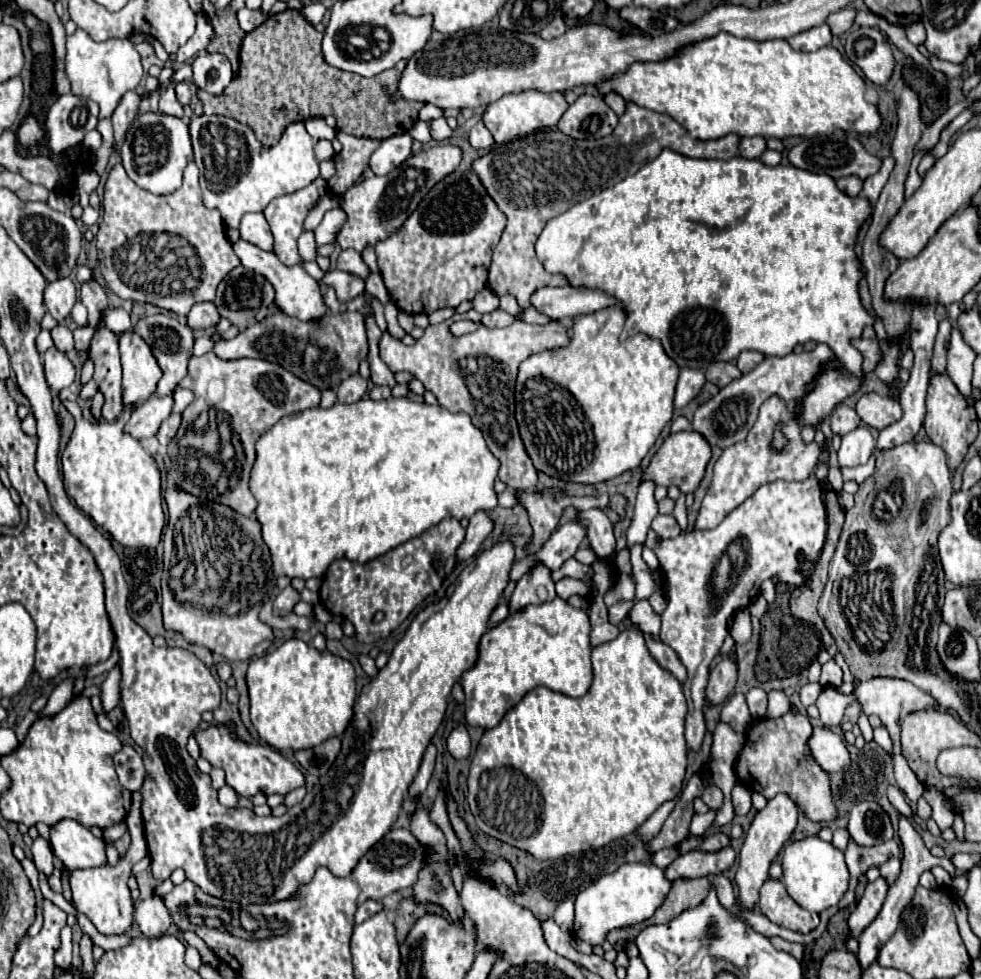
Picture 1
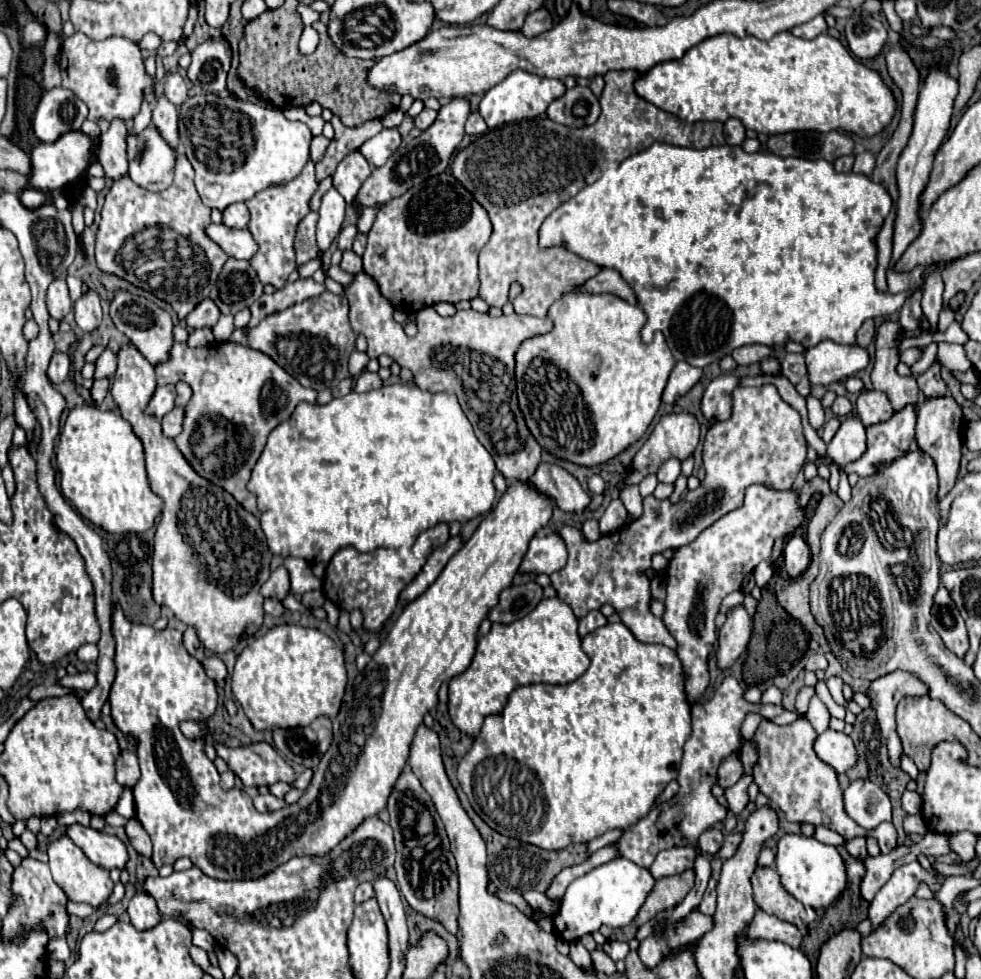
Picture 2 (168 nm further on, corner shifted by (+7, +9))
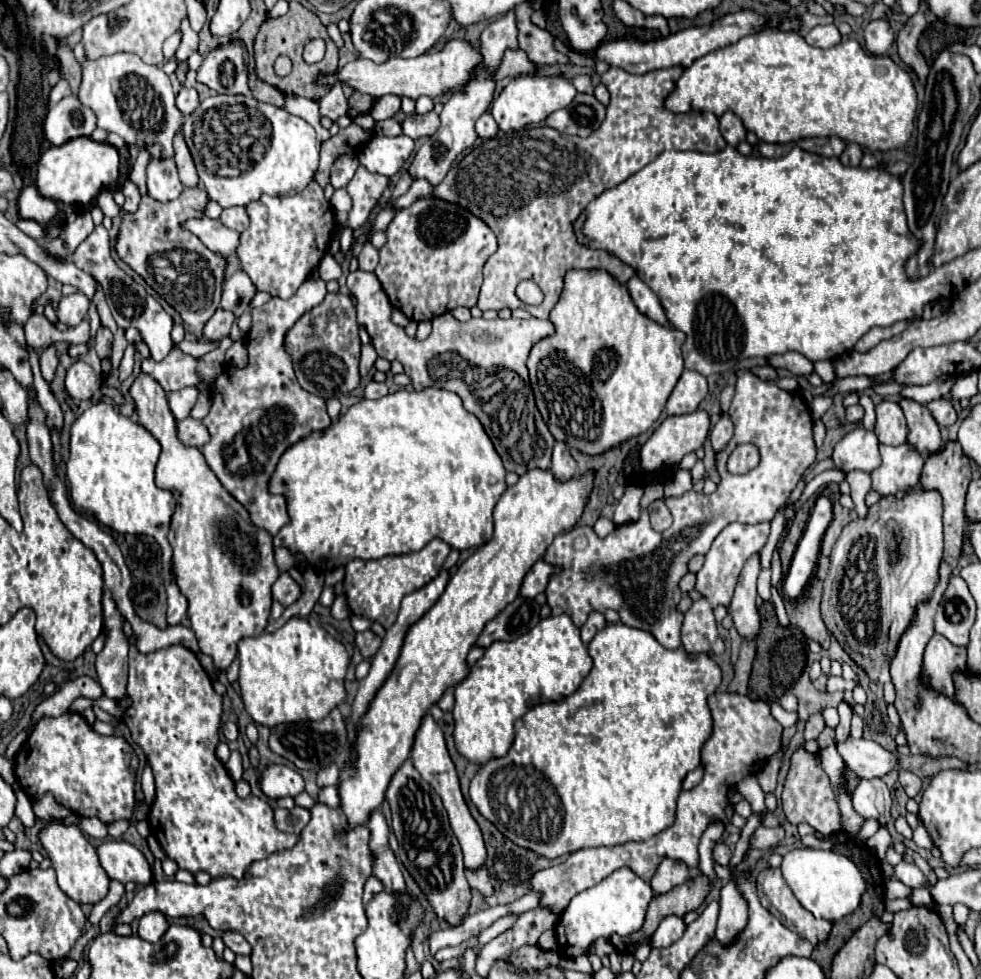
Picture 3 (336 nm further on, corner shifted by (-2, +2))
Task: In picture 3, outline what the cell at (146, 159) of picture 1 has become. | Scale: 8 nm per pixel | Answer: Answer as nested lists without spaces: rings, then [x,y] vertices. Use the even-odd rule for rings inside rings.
[[[151,158],[147,166],[147,192],[159,202],[175,200],[183,190],[173,158]]]

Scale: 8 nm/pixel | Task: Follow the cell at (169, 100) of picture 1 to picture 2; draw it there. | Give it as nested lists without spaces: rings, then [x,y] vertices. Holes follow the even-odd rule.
[[[158,97],[158,103],[154,105],[152,125],[160,131],[160,135],[164,135],[164,141],[176,151],[178,145],[180,145],[180,139],[178,139],[178,109],[166,97]]]

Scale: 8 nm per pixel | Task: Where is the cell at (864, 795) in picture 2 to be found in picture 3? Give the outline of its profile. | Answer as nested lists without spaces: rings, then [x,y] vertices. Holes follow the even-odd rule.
[[[881,778],[861,780],[853,792],[853,808],[865,820],[877,820],[879,826],[887,826],[891,820],[891,794]]]

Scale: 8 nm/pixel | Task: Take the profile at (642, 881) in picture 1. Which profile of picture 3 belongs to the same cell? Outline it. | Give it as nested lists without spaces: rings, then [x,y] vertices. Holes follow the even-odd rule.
[[[629,868],[615,870],[611,876],[601,880],[597,886],[587,888],[571,898],[569,906],[563,910],[563,914],[555,926],[559,952],[563,956],[575,958],[579,954],[585,954],[589,950],[589,946],[601,936],[603,938],[609,938],[611,934],[629,936],[629,934],[637,932],[645,922],[647,906],[653,900],[653,896],[655,896],[655,892],[653,892],[651,884],[645,882],[643,878],[639,878],[633,870],[629,870]]]

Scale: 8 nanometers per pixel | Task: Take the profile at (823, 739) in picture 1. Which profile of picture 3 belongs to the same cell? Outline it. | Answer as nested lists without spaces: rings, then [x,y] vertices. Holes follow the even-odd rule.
[[[849,736],[845,742],[837,742],[837,752],[859,780],[881,778],[895,766],[895,756],[891,752],[881,748],[877,742],[863,738],[855,740]]]

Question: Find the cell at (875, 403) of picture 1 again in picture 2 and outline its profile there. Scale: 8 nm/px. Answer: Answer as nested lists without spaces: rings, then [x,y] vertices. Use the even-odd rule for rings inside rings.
[[[862,391],[856,401],[856,411],[866,427],[884,423],[894,415],[892,405],[882,391]]]

